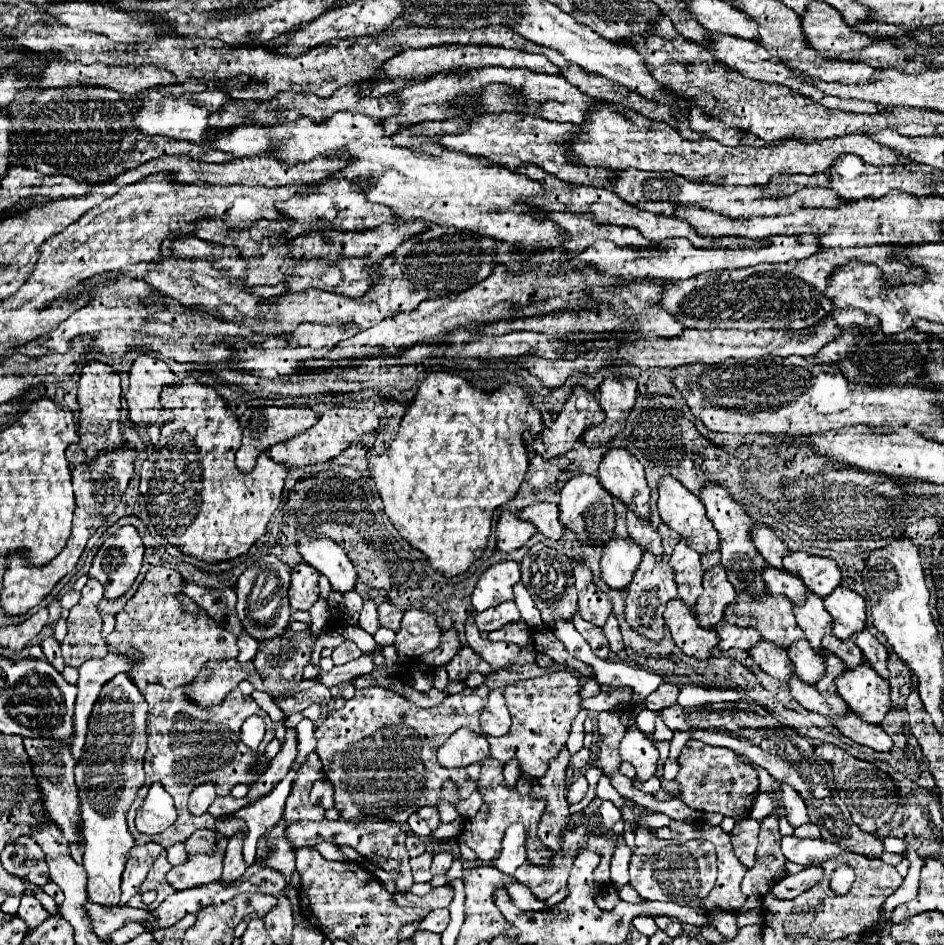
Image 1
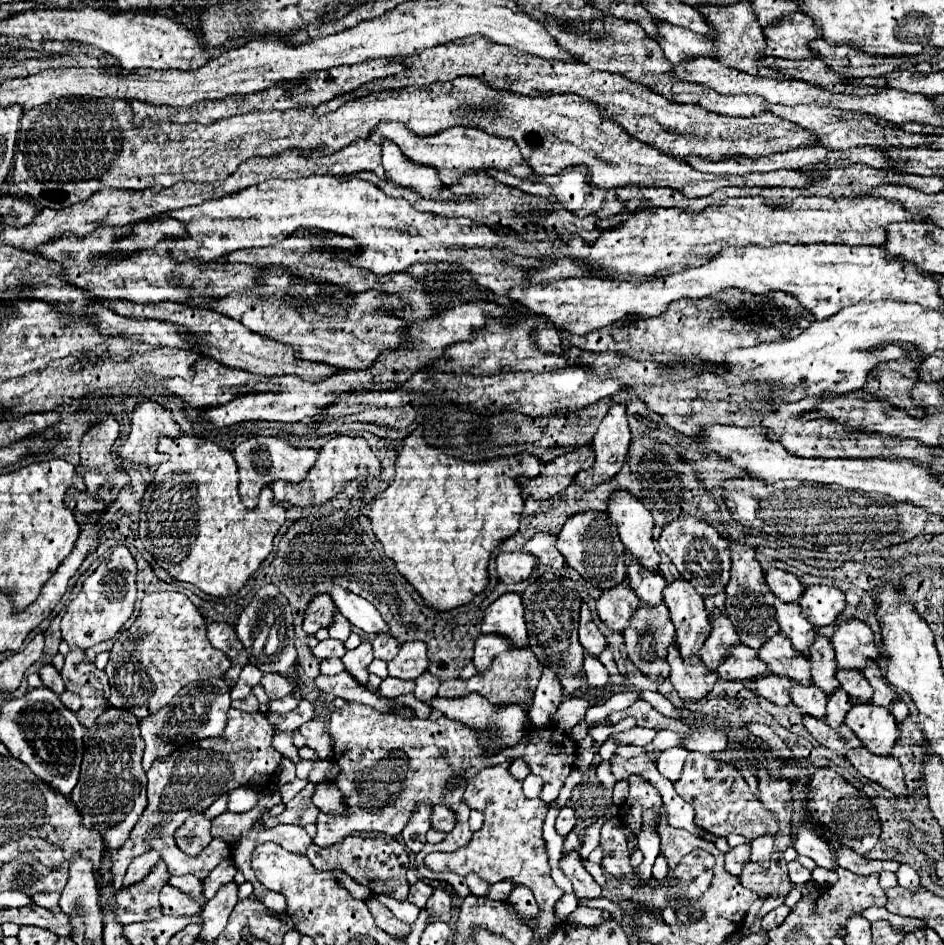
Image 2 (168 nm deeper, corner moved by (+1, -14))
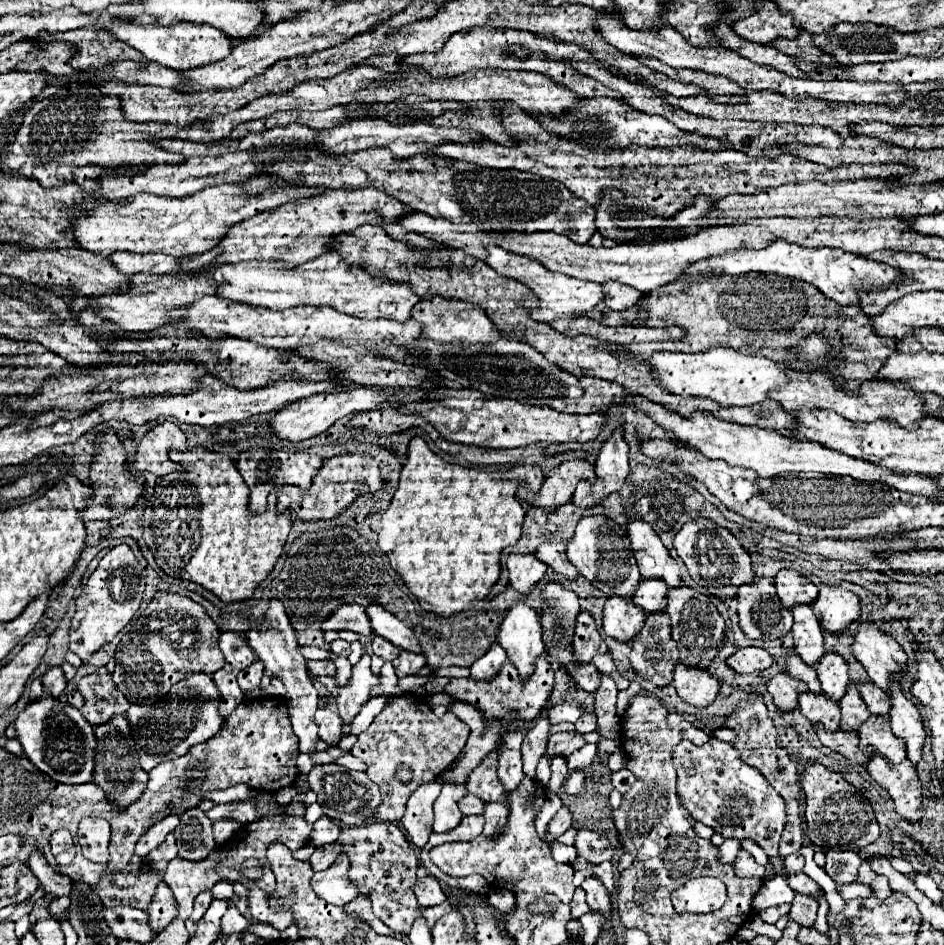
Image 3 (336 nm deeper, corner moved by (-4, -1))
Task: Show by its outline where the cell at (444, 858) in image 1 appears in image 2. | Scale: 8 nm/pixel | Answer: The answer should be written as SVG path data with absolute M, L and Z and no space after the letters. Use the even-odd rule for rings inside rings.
M435 886L429 902L427 902L427 910L429 916L433 916L435 920L443 920L449 922L449 912L451 912L451 892L443 886Z

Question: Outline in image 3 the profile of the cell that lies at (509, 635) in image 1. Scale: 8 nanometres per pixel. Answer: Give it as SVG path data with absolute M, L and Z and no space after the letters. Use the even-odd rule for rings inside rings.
M542 655L538 659L536 671L532 675L532 679L528 679L528 683L520 683L520 677L516 675L516 669L510 667L510 663L506 661L500 675L496 675L496 679L492 683L480 683L474 679L452 679L448 685L448 695L452 695L456 701L468 703L476 709L480 709L484 713L486 719L486 727L492 727L496 721L532 721L540 715L540 709L546 705L550 691L552 691L552 683L554 683L554 671L550 667L550 663L546 661L546 657Z

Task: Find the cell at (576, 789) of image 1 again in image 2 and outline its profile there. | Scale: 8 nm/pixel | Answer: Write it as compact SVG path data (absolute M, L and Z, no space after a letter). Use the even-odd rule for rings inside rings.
M563 806L559 816L557 816L557 824L555 824L557 834L567 836L573 830L573 826L575 826L575 810L569 806Z

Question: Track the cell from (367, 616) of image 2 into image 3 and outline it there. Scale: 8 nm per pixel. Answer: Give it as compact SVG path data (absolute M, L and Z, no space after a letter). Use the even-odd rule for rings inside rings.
M370 603L366 605L370 623L374 627L374 633L384 637L386 641L390 641L392 645L404 649L404 651L412 651L412 653L422 653L422 647L414 635L414 631L410 627L406 627L400 619L396 619L392 613L388 613L382 605L378 603Z

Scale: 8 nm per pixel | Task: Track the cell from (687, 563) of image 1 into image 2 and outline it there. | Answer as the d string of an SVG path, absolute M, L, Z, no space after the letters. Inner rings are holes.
M677 578L665 586L663 600L677 630L675 644L679 646L679 652L685 660L697 656L703 640L707 640L707 632L711 630L709 612L703 604L703 596L697 594L687 580Z

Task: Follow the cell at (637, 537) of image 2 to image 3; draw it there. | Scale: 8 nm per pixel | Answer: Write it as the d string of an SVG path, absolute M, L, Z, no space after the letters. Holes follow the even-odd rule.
M632 521L628 525L628 537L634 557L640 567L642 579L662 579L668 587L682 587L680 567L662 545L660 537L644 521Z

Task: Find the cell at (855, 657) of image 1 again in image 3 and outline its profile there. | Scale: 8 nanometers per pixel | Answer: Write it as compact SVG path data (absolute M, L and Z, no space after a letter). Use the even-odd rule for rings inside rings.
M860 683L858 691L860 691L860 695L862 695L862 699L864 699L864 703L866 703L866 707L868 707L868 711L872 715L888 719L892 701L890 701L890 697L888 697L886 691L882 691L880 687L876 687L874 683Z

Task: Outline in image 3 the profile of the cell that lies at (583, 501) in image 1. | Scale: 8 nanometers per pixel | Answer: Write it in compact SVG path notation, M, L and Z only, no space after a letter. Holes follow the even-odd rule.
M602 515L580 519L580 523L576 525L576 533L568 543L568 559L578 569L580 577L594 583L594 587L600 589L604 597L614 595L620 595L624 599L634 597L636 587L640 583L638 565L632 555L628 535L610 519L604 519Z

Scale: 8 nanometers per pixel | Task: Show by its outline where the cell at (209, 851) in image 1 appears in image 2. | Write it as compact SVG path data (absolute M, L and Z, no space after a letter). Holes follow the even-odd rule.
M165 884L161 888L161 908L163 914L171 916L191 916L191 914L201 914L203 912L203 902L191 898L189 894L181 892L179 888Z

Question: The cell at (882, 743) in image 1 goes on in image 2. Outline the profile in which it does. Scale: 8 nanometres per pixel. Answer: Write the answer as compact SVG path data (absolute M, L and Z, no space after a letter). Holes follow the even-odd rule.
M865 746L849 750L847 760L869 780L879 782L887 790L891 790L895 796L905 796L905 784L903 784L903 768L893 756L877 756L871 754Z

